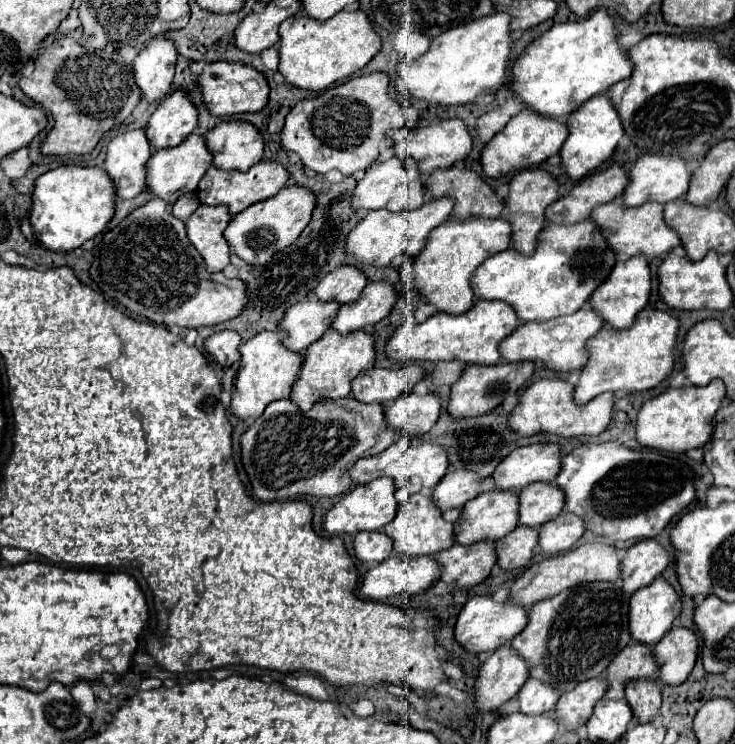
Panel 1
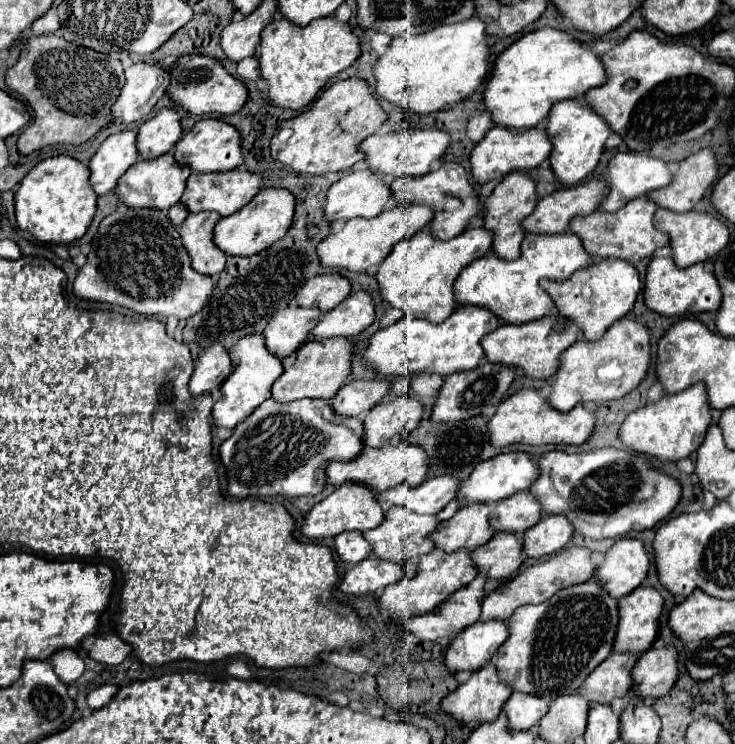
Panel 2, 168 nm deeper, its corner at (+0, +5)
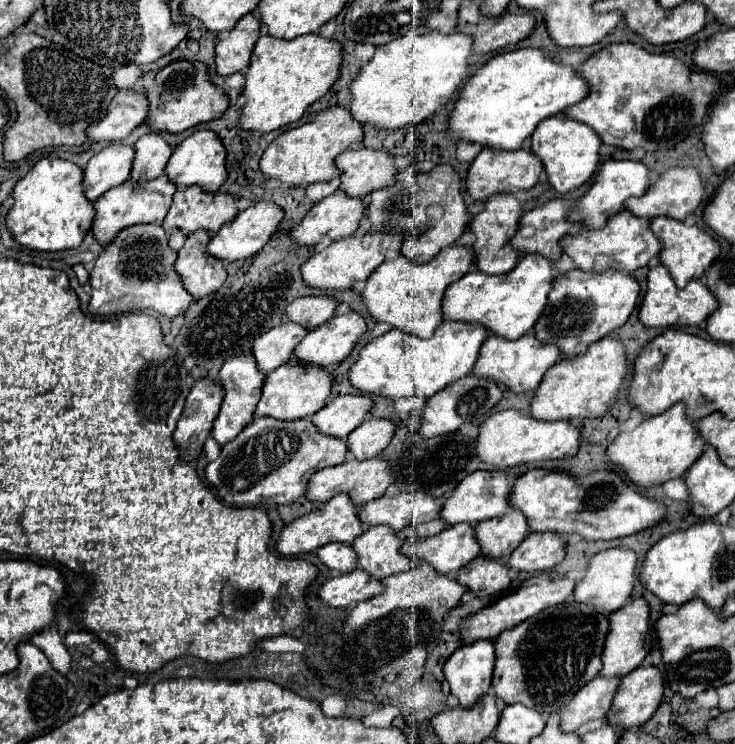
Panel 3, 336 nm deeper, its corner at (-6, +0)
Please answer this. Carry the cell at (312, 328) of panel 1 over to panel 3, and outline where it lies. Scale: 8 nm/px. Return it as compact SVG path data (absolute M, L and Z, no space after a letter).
M291 320L281 322L279 326L261 334L253 342L253 356L257 360L259 370L271 372L271 370L279 368L281 364L289 362L293 358L297 342L303 340L307 334L309 334L309 330L305 326L299 326Z

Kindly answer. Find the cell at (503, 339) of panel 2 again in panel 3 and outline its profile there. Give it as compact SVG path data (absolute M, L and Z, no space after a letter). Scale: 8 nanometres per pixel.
M533 332L521 336L519 340L507 340L507 338L489 334L489 338L481 346L479 360L473 368L473 372L481 378L493 378L495 382L499 382L503 386L509 386L513 392L529 392L529 390L537 390L537 386L543 380L549 366L553 366L559 358L561 358L559 348L547 346L547 344L535 340Z

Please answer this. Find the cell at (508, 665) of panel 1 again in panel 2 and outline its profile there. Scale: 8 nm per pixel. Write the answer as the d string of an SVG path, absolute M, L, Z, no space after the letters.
M493 665L475 671L471 679L459 685L441 701L441 709L459 723L487 723L497 719L511 689L499 681Z

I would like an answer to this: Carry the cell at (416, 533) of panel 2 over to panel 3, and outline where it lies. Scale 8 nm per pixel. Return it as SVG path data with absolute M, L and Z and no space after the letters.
M371 526L351 544L359 556L359 568L375 578L387 578L411 568L411 556L403 554L405 538L387 526Z

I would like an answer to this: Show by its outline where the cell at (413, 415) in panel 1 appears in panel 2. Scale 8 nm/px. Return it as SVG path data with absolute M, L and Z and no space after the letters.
M397 397L395 401L375 405L363 417L363 443L367 447L381 447L385 441L399 435L403 429L413 431L423 417L423 405L411 397Z

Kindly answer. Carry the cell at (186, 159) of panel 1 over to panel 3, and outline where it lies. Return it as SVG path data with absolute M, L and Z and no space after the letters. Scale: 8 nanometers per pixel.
M163 174L155 180L149 182L135 182L135 180L127 180L123 182L123 186L115 186L115 190L109 190L107 194L103 194L103 198L95 200L95 220L93 220L93 234L101 244L109 244L117 232L125 226L133 226L133 224L161 224L163 218L167 216L167 210L171 208L171 198L175 194L177 186L173 182L169 182L169 178Z

